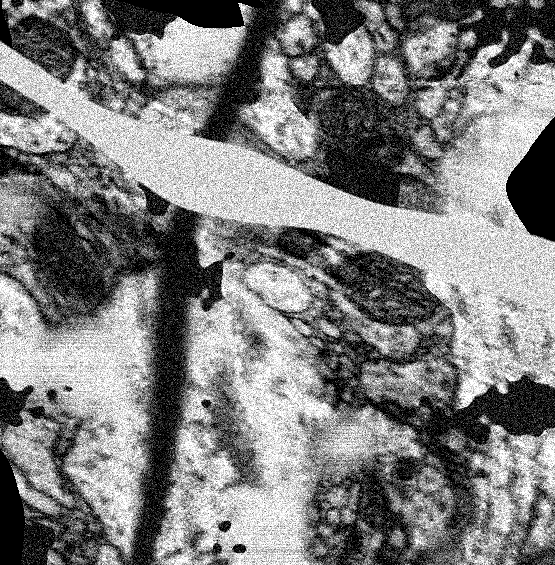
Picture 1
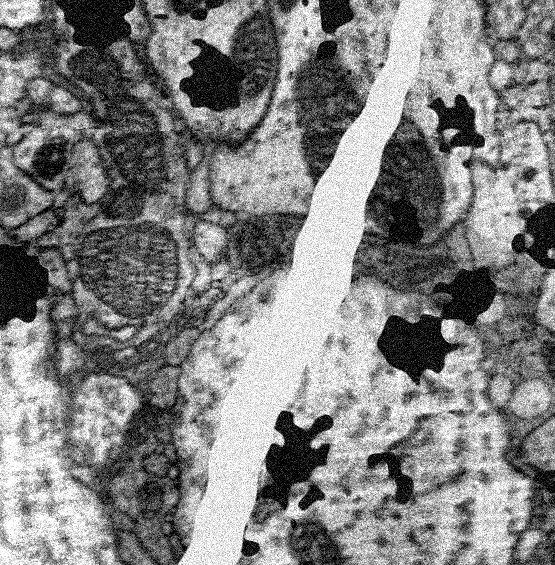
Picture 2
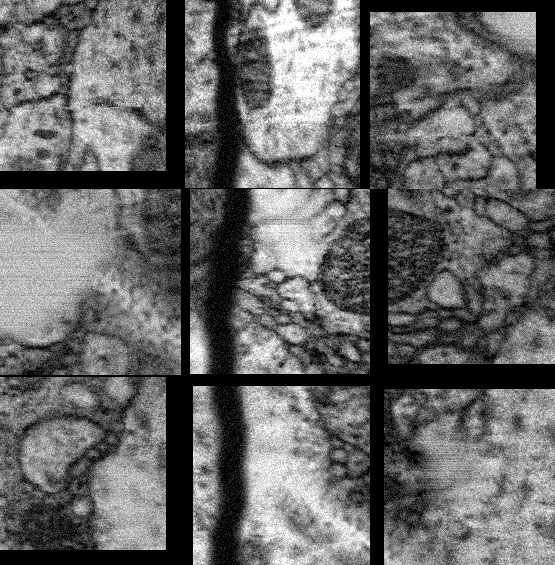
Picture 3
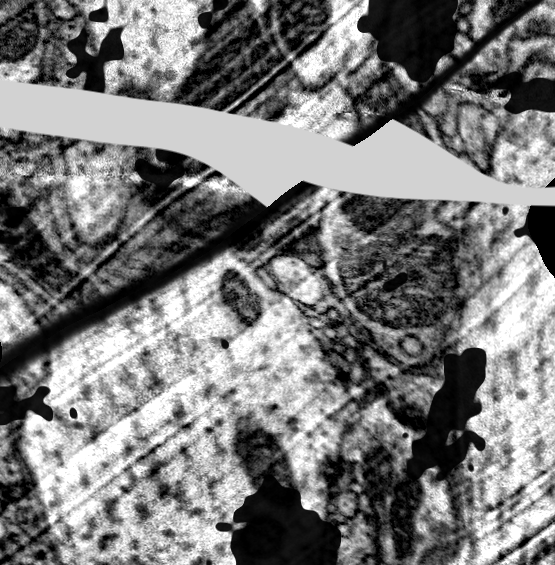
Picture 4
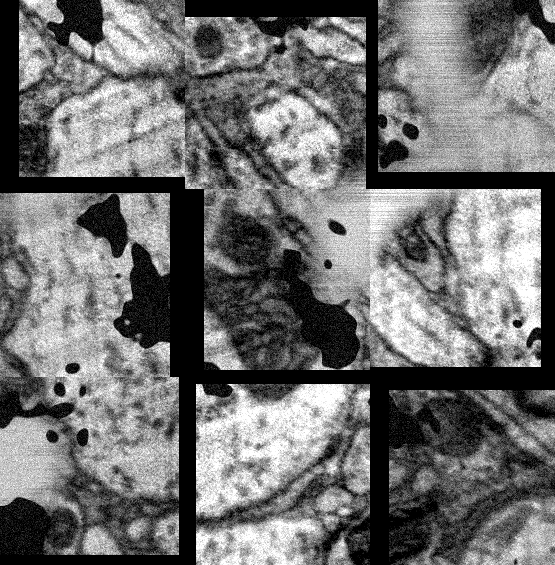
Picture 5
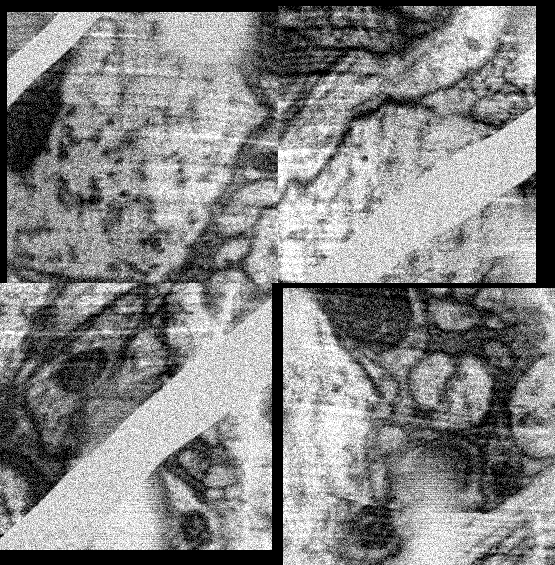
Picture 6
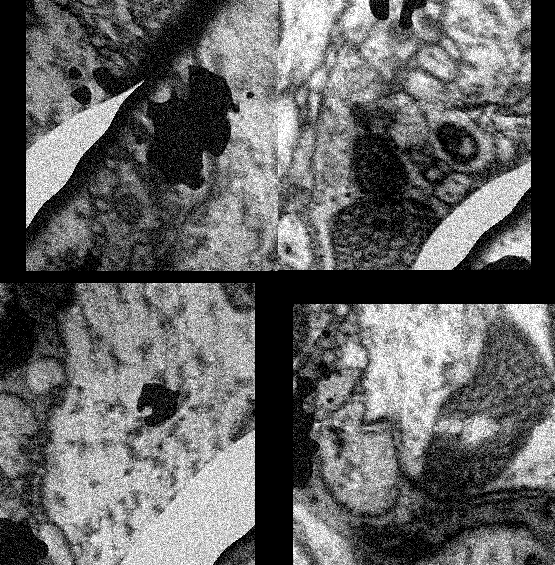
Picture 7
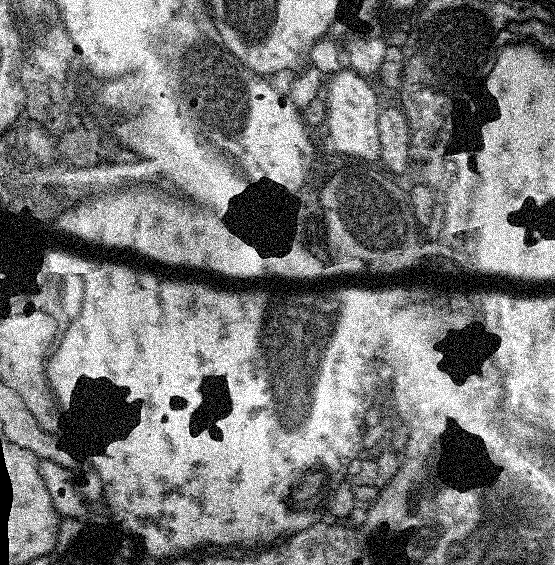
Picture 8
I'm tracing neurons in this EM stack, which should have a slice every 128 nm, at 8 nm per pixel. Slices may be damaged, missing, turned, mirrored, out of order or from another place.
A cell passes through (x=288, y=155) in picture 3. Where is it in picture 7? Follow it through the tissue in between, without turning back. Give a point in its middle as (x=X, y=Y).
(x=287, y=8)

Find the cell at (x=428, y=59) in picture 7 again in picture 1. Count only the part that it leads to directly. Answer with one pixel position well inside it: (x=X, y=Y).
(x=394, y=5)

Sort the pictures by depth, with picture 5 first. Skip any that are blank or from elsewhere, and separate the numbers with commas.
5, 6, 8, 1, 4, 7, 2, 3

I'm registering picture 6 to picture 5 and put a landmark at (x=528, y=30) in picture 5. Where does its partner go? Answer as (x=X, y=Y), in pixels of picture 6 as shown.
(x=314, y=306)

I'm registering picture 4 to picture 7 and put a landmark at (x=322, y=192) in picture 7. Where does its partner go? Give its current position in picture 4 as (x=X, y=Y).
(x=327, y=234)

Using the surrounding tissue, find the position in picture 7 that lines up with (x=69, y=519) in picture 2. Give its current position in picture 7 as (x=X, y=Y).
(x=222, y=236)

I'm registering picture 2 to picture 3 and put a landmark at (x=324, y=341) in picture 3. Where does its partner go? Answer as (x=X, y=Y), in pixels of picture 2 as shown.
(x=169, y=345)

